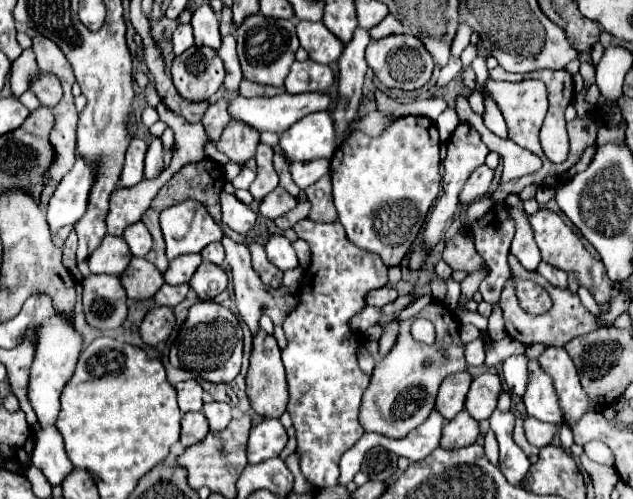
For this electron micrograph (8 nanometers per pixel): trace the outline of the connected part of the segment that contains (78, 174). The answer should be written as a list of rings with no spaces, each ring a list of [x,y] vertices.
[[[78,157],[72,171],[62,179],[48,203],[48,225],[52,233],[58,233],[66,223],[76,223],[88,205],[88,193],[94,181],[92,167]]]

